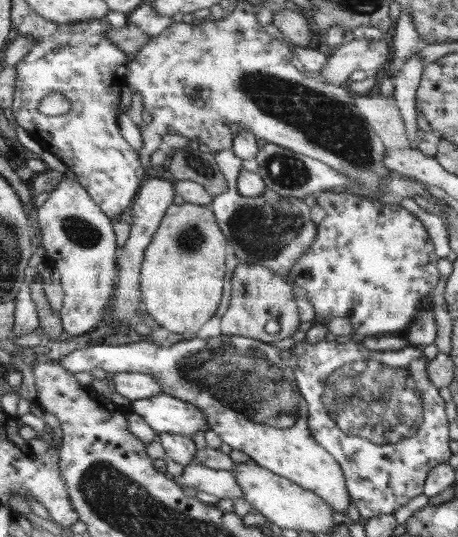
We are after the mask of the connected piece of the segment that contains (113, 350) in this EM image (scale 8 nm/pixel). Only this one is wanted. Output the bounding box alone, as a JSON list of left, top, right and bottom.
[59,334,352,520]

